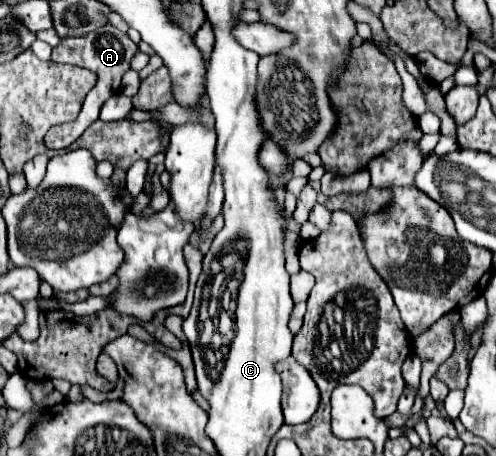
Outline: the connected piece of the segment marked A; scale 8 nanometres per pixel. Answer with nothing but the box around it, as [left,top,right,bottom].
[44,24,138,148]

